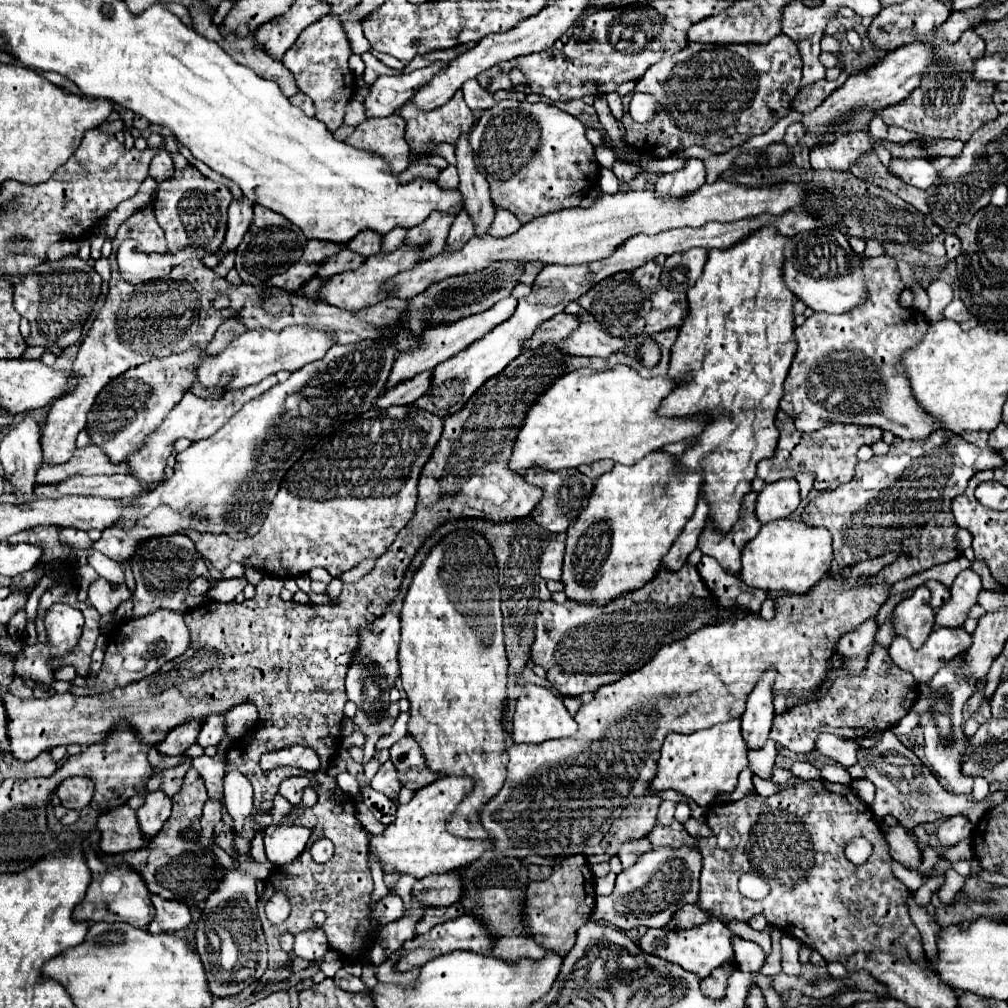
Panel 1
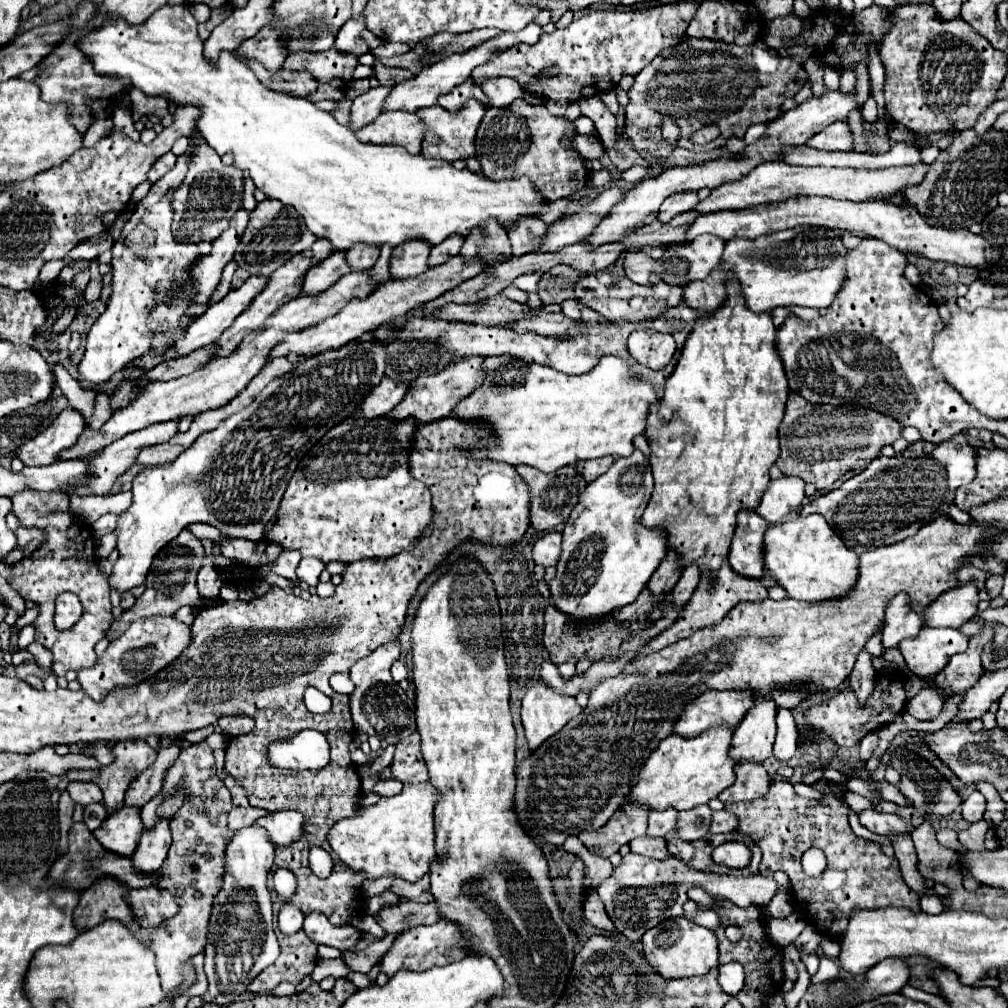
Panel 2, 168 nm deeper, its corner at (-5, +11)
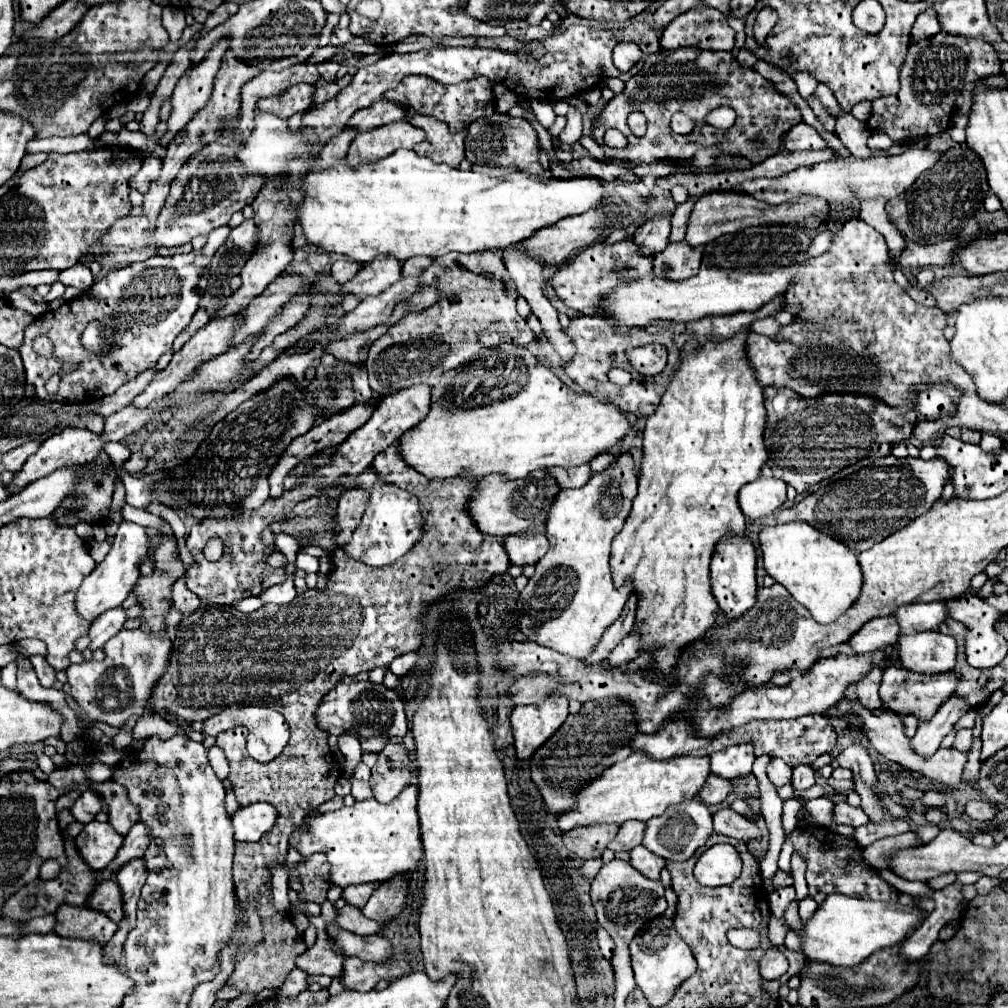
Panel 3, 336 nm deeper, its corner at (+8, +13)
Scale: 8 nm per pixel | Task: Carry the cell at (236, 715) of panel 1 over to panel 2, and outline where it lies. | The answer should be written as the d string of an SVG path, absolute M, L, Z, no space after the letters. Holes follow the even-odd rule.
M248 715L222 716L218 726L226 736L239 736L251 732L255 727L255 720Z

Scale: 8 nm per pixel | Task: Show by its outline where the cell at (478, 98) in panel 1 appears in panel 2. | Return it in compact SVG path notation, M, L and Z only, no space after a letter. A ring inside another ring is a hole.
M492 78L480 82L480 86L492 100L492 106L510 106L514 100L520 100L524 96L524 90L512 78Z

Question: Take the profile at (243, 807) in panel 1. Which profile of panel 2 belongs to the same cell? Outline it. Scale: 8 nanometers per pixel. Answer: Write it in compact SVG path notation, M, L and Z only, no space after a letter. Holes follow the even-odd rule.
M256 824L236 832L228 844L228 870L224 886L218 892L208 924L208 946L204 972L208 976L208 990L204 1002L230 1004L248 988L248 984L268 968L280 954L280 946L272 924L272 900L268 890L268 872L274 860L274 844Z

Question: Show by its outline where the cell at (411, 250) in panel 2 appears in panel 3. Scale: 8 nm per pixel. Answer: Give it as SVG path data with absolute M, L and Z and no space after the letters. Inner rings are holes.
M395 256L377 258L365 264L365 268L361 268L353 280L341 286L339 292L353 292L359 298L377 296L379 292L387 290L391 284L395 284L401 278L401 266L403 264Z

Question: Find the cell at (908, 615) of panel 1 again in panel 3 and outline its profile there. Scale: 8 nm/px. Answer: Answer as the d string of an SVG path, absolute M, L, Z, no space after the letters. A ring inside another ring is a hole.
M885 616L879 620L869 620L851 640L849 644L857 654L869 654L875 650L885 650L895 646L899 638L899 624L895 616Z

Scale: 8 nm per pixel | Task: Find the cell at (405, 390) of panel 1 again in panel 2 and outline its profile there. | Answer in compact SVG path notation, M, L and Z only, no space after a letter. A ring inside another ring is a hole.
M384 378L384 382L380 382L380 386L376 386L376 390L372 390L372 394L368 394L364 404L360 404L354 418L364 416L364 418L372 420L372 418L388 414L396 404L402 402L402 398L406 396L406 390L408 390L406 384Z

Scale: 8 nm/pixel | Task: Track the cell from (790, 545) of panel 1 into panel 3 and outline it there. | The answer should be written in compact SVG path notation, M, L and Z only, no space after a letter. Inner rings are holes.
M793 520L787 524L765 526L759 534L759 548L767 574L783 584L799 604L807 606L819 624L833 622L857 600L863 582L857 554L807 522Z

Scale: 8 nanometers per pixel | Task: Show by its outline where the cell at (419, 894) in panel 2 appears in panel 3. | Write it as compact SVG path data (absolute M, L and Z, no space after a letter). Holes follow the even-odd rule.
M365 882L365 884L357 884L357 886L347 886L343 890L343 898L347 900L347 904L357 906L357 908L363 908L363 904L367 904L369 896L379 886L381 886L381 882Z

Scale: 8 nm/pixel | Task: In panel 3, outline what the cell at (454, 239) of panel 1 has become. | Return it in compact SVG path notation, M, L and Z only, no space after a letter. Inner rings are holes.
M419 256L419 258L411 258L403 264L403 274L405 276L419 276L425 268L429 268L433 262L433 258L425 258L425 256Z

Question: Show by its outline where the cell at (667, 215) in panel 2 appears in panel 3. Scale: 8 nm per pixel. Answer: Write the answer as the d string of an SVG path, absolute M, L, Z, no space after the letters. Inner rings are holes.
M665 208L663 212L655 214L651 220L643 222L635 230L633 242L643 248L643 254L653 256L655 252L661 252L661 248L665 248L669 244L671 216L673 216L673 212L669 208Z

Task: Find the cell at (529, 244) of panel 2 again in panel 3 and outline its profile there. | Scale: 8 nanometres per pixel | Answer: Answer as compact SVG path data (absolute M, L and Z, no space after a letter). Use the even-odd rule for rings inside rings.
M509 244L507 248L503 248L501 254L503 254L503 262L505 262L505 266L507 266L509 276L511 276L511 280L513 280L515 286L517 286L517 292L529 302L533 314L539 318L539 322L541 322L545 334L547 334L549 340L553 342L553 348L559 352L559 356L561 356L563 360L571 360L571 356L575 354L575 346L571 344L571 340L567 340L567 334L563 332L561 324L559 324L559 320L557 320L557 310L549 304L549 300L547 300L545 294L543 294L543 292L545 292L545 284L547 284L547 280L545 280L545 266L543 266L539 260L535 260L533 256L527 256L527 252L525 252L519 244Z

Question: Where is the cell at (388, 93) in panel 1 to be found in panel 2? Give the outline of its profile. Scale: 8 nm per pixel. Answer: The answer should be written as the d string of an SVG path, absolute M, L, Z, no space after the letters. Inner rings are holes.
M378 86L378 88L370 88L366 94L354 98L348 128L352 132L356 132L356 130L364 128L368 122L374 122L378 118L378 114L382 112L382 104L384 104L386 96L390 94L390 90L392 90L390 86Z

